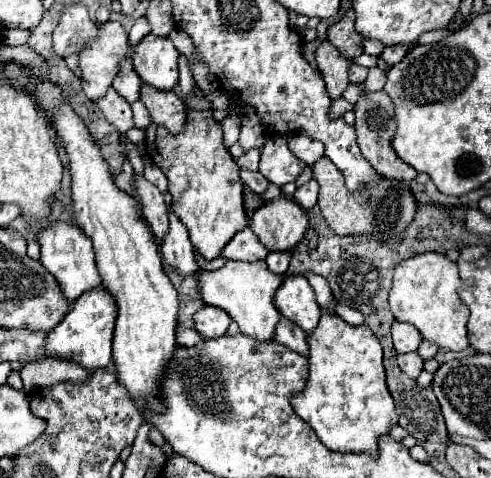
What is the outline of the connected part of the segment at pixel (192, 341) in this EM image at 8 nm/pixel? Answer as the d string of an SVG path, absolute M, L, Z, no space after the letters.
M177 326L177 342L181 344L181 346L195 346L197 342L201 340L201 334L197 332L197 330L181 330L181 326Z

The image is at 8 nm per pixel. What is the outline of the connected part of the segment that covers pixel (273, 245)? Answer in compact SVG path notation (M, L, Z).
M285 196L255 210L249 228L273 252L287 252L301 242L307 230L307 214Z

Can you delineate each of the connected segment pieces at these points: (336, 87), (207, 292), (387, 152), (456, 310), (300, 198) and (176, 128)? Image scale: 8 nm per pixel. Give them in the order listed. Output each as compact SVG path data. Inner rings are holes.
M321 42L319 48L315 50L315 60L317 68L321 70L325 84L327 84L327 94L331 100L337 100L343 96L345 88L349 86L347 78L347 66L349 60L339 54L339 50L331 42Z
M229 260L221 270L199 274L199 282L201 282L199 286L201 298L207 304L223 308L239 324L243 334L261 342L269 342L275 338L275 328L281 320L281 312L275 308L273 298L277 288L283 284L283 276L271 274L265 262L255 264L255 262Z
M375 92L373 98L359 98L355 104L355 130L357 130L357 144L361 148L361 154L375 166L377 172L381 172L387 178L413 182L417 178L417 170L413 170L409 164L405 164L389 146L395 122L393 122L393 102L385 92Z
M437 252L419 254L395 268L393 288L389 292L389 306L399 322L413 324L425 340L451 352L463 352L471 344L467 338L469 308L459 298L461 286L463 282L459 278L455 262Z
M311 178L307 184L303 184L301 188L297 188L297 192L295 192L293 198L295 198L297 204L301 204L305 210L309 210L309 208L313 208L317 204L317 190L319 190L319 186Z
M141 86L141 102L147 106L155 124L167 128L171 134L179 134L187 124L185 102L175 92L153 90L153 86Z

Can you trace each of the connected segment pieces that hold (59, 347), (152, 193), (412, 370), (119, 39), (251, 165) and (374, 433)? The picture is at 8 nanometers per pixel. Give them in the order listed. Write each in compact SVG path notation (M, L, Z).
M91 290L89 294L81 294L69 314L45 334L45 352L51 356L65 358L69 362L75 362L89 372L95 372L99 368L107 368L111 362L111 338L113 338L113 324L115 324L115 302L113 298L103 290Z
M135 176L135 186L141 198L141 208L145 220L149 220L149 226L155 234L155 238L161 242L169 230L169 208L165 204L163 194L159 192L157 186L147 182L145 178Z
M409 352L409 354L397 354L397 362L401 366L401 370L409 376L409 378L417 378L423 370L423 360L417 352Z
M119 22L103 24L99 36L79 52L83 90L91 100L99 100L111 88L129 52L129 40Z
M253 148L247 154L243 154L241 158L237 158L237 164L243 166L243 168L247 168L247 170L257 170L259 156L261 156L261 150L259 148Z
M323 310L317 330L307 336L309 342L309 380L303 392L295 394L291 400L293 410L315 430L319 440L335 452L369 454L377 458L379 440L389 434L393 426L399 424L393 396L387 390L385 370L383 370L383 350L375 334L367 326L351 326L339 316L331 316Z

